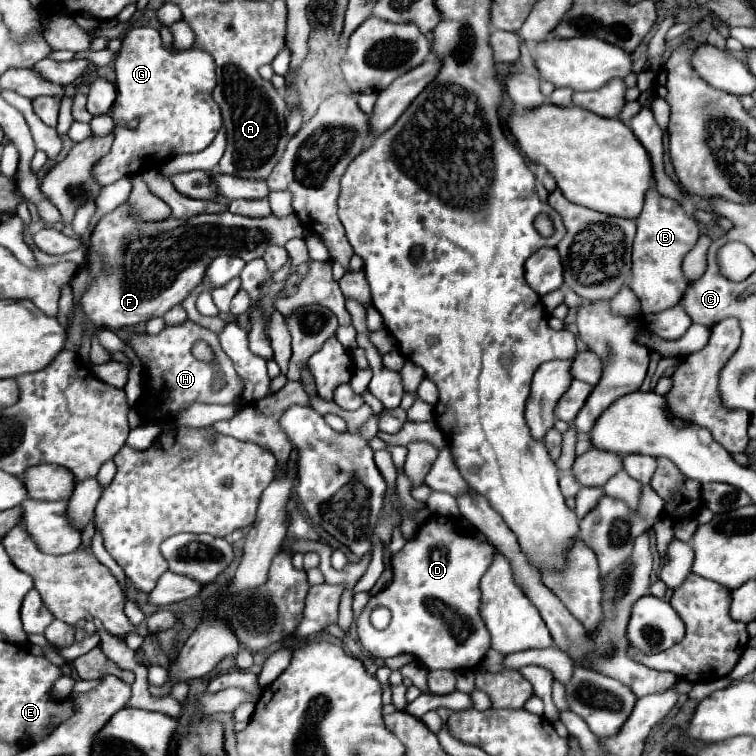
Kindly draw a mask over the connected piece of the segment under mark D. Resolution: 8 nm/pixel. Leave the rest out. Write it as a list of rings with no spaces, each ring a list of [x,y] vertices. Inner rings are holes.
[[[429,517],[417,531],[413,539],[405,543],[405,547],[391,557],[393,567],[393,581],[373,595],[365,605],[361,617],[357,619],[357,633],[363,649],[379,659],[395,657],[395,655],[415,655],[427,669],[475,669],[479,661],[483,661],[485,651],[489,649],[489,639],[481,639],[481,617],[479,617],[479,579],[493,563],[495,547],[485,541],[477,539],[475,535],[461,533],[457,523],[447,517]],[[375,607],[387,607],[391,611],[391,623],[385,631],[377,631],[369,623],[369,615]]]

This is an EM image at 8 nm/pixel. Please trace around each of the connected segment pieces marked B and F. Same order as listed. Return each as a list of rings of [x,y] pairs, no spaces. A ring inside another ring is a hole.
[[[649,189],[645,193],[645,205],[637,217],[637,235],[633,241],[633,277],[629,283],[641,301],[643,313],[659,313],[679,303],[687,287],[681,273],[681,261],[697,239],[697,221],[687,215],[679,203],[659,195],[657,189]]]
[[[127,203],[107,213],[93,231],[89,249],[89,267],[93,283],[81,297],[83,311],[93,323],[91,363],[111,361],[111,353],[99,343],[97,329],[123,329],[141,321],[163,317],[175,303],[183,303],[201,283],[205,267],[219,255],[239,255],[243,261],[263,257],[267,243],[285,243],[293,237],[305,237],[307,229],[297,215],[285,219],[251,219],[233,213],[197,215],[187,221],[167,219],[159,223],[135,223],[129,217]],[[101,255],[111,263],[111,271],[101,271]]]

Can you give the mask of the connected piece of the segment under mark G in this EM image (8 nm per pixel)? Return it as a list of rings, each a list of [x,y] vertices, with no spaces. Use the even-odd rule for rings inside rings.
[[[139,27],[139,29],[131,29],[125,35],[123,47],[115,59],[115,73],[117,73],[117,87],[119,87],[119,97],[111,109],[113,121],[117,125],[115,141],[111,151],[103,159],[99,159],[93,167],[93,179],[101,187],[111,185],[125,177],[139,175],[149,169],[157,169],[167,161],[171,161],[175,155],[203,151],[221,129],[223,125],[221,111],[211,97],[211,91],[215,89],[215,61],[207,51],[197,47],[191,47],[191,49],[177,49],[175,45],[163,47],[163,41],[157,29]],[[131,119],[139,121],[135,129],[127,129],[127,121]]]

